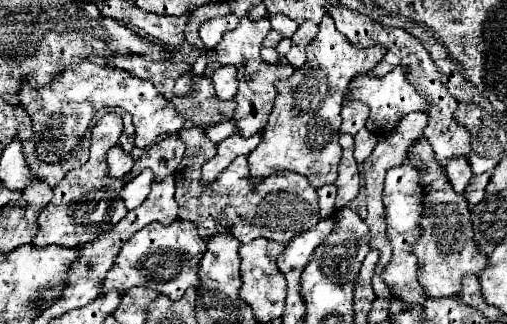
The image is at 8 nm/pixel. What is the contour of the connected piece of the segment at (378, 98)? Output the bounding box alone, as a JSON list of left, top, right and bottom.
[345,65,429,135]

